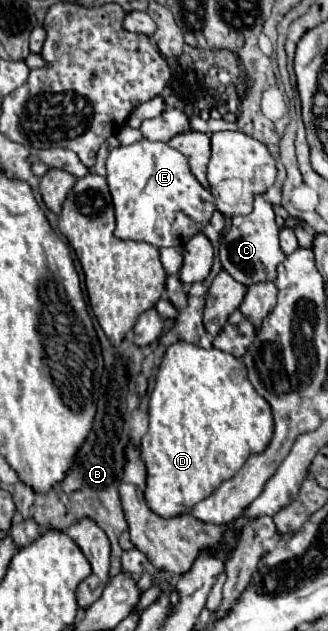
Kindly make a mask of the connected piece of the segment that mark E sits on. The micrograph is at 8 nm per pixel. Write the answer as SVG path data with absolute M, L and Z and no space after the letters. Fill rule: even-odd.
M142 139L126 147L120 145L110 151L106 169L116 211L114 235L118 239L146 241L158 249L180 247L208 225L216 209L212 193L190 173L186 157L168 143Z

